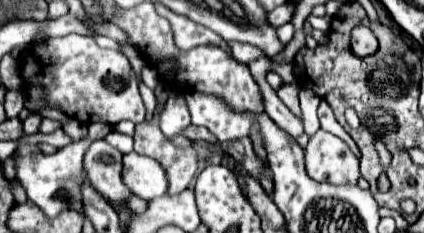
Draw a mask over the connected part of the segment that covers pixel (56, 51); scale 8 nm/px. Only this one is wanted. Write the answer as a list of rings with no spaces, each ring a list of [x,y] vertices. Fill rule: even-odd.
[[[84,35],[49,38],[26,53],[20,63],[22,79],[28,85],[42,83],[48,91],[48,103],[52,107],[62,109],[70,117],[76,115],[84,123],[102,121],[106,125],[116,125],[124,119],[132,123],[144,121],[146,109],[140,97],[138,77],[124,53],[102,49],[92,37]],[[76,101],[80,101],[78,109]]]

